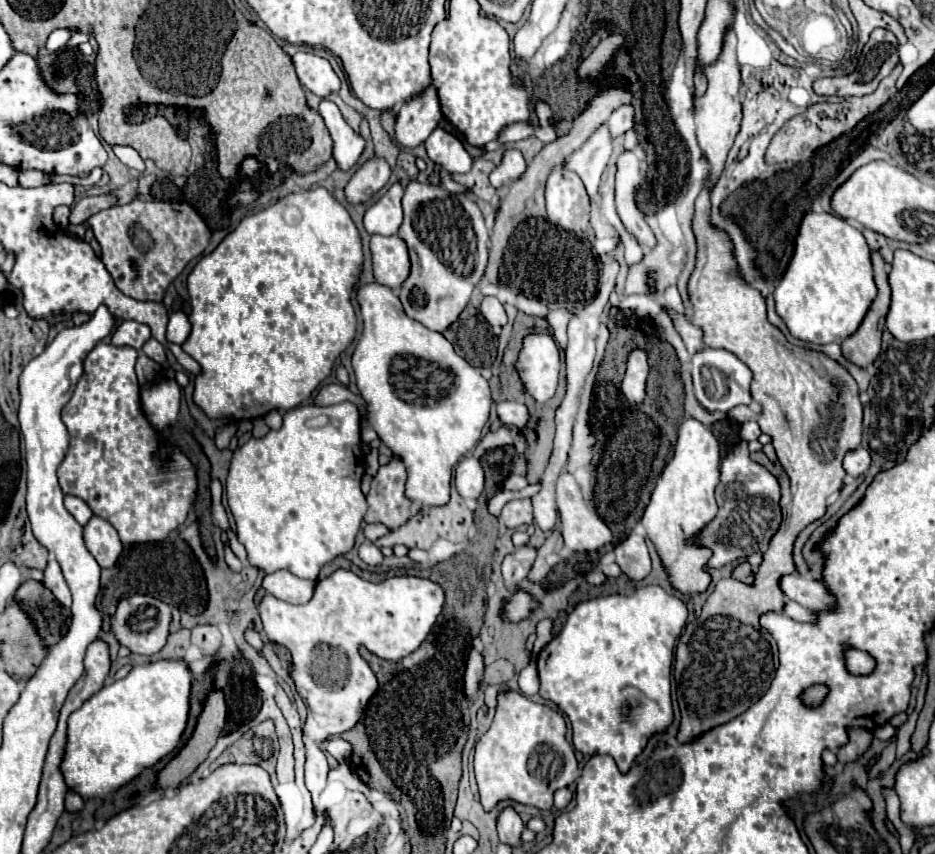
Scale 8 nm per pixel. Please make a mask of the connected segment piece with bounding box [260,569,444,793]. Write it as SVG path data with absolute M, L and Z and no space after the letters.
M336 569L330 577L320 579L316 583L314 597L306 605L288 605L280 603L280 599L276 599L274 595L264 595L260 603L264 631L268 633L270 641L288 647L288 651L292 653L292 663L296 667L290 669L290 675L308 709L302 733L306 747L306 765L304 765L306 787L310 789L310 793L316 793L326 785L328 765L326 755L320 747L330 735L340 735L342 731L352 729L362 717L370 697L378 689L374 673L370 671L368 663L358 655L358 647L364 645L369 651L374 652L374 655L395 655L395 660L410 655L430 633L432 625L436 623L436 617L442 611L442 603L444 591L430 579L404 575L404 577L388 577L382 583L370 583L346 569Z

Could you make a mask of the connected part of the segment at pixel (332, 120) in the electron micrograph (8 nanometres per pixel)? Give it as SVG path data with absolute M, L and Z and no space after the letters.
M322 101L318 107L318 113L322 115L330 137L334 141L334 159L338 169L348 171L356 165L356 161L360 159L362 151L364 151L364 137L360 133L356 133L340 115L338 107L332 101Z

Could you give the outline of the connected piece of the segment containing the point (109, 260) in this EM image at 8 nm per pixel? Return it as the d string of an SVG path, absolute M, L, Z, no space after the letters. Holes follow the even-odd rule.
M134 199L126 205L116 205L98 211L96 215L92 215L92 219L88 219L88 223L102 247L100 257L106 269L110 271L116 287L124 295L138 301L162 301L168 291L168 285L174 281L174 273L178 277L194 257L202 255L212 235L208 225L188 203L168 203L168 201ZM132 223L140 223L154 235L156 245L148 253L138 251L130 243L128 227Z

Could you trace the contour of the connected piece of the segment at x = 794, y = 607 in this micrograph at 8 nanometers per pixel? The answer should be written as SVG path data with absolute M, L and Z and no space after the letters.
M788 601L784 603L784 615L796 619L796 621L816 621L816 615L812 615L808 609L800 607L796 601Z

